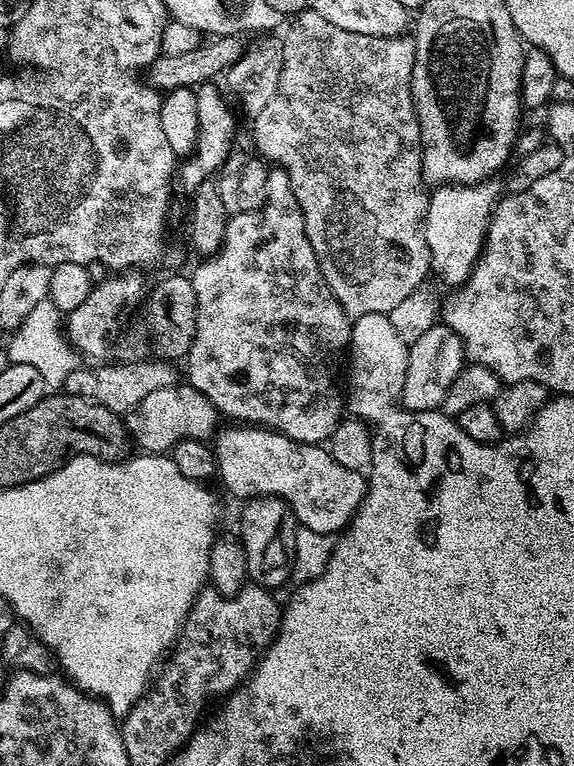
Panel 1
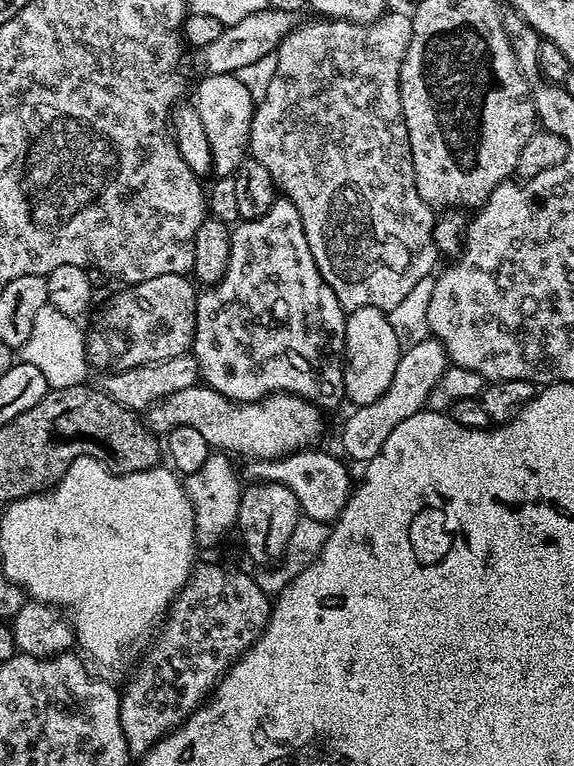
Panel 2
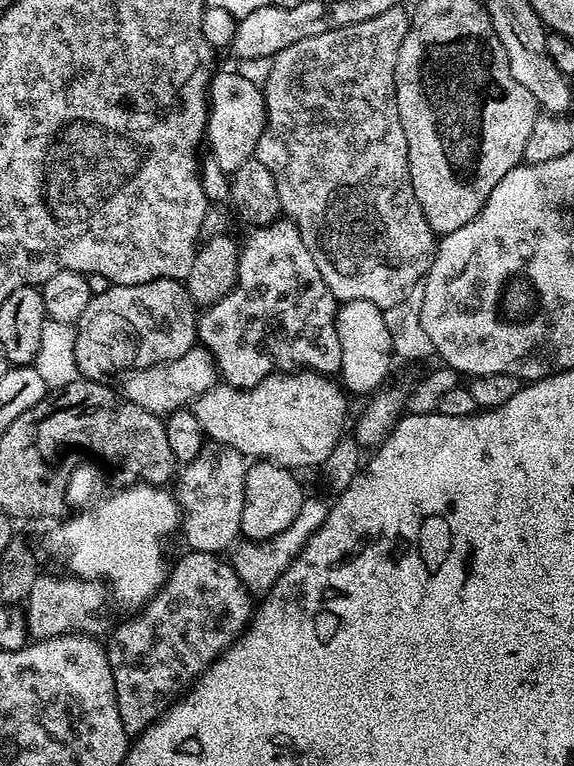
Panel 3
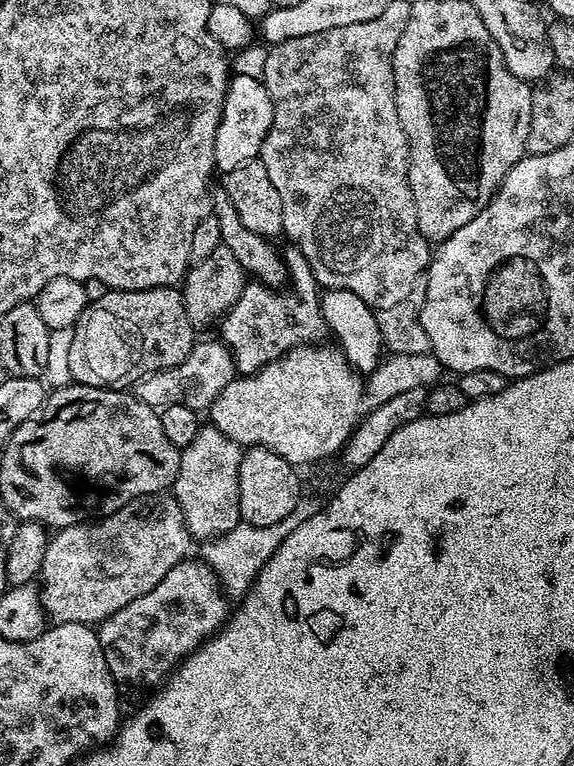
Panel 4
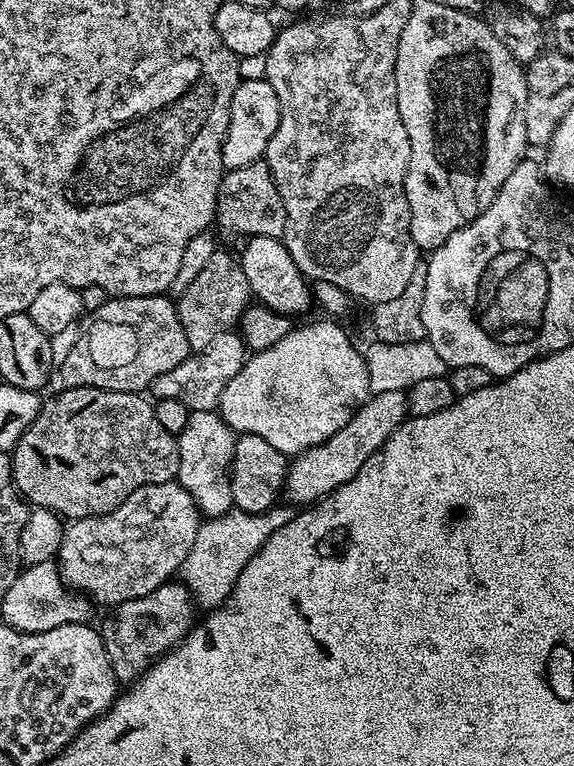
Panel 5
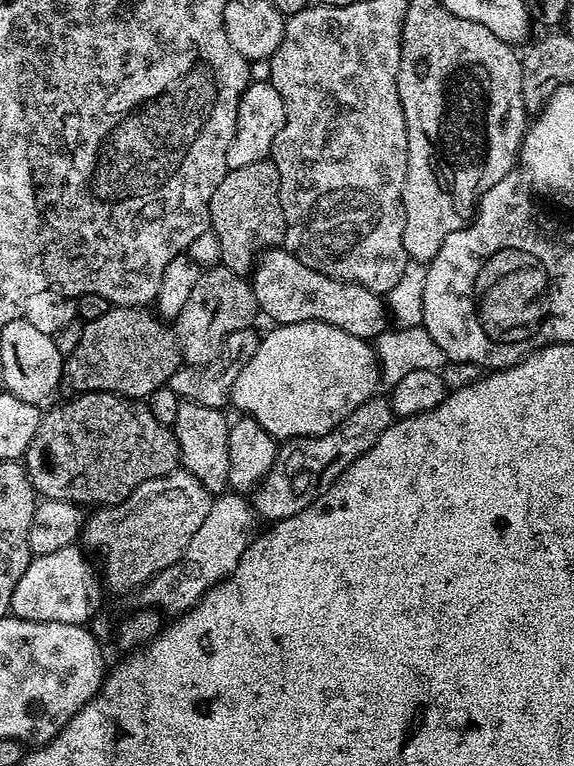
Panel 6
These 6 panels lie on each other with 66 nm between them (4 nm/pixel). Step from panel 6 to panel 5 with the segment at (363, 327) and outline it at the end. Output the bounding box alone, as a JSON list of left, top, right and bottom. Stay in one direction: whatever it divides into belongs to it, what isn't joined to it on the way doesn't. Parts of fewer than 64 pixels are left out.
[238,236,314,318]

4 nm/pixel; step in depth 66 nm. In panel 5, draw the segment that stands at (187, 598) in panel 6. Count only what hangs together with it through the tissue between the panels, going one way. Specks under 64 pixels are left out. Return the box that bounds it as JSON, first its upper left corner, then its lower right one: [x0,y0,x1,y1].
[178,506,294,609]

